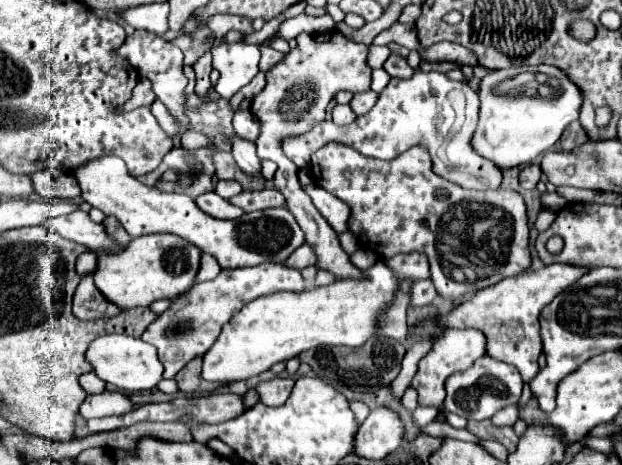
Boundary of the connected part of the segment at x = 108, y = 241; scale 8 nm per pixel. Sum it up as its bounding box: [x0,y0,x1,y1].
[44,210,124,256]

